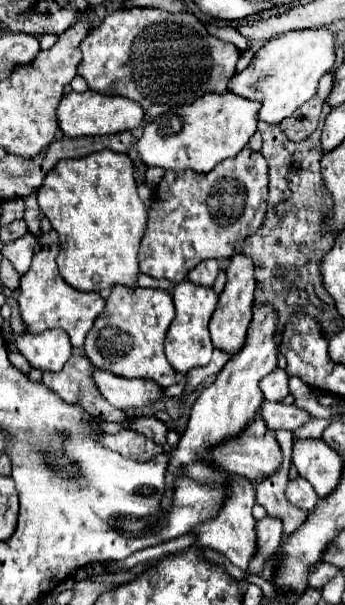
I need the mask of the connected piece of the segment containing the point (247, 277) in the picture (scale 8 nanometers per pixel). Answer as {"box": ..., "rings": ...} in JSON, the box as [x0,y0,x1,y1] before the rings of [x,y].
{"box":[210,253,254,355],"rings":[[[238,253],[230,257],[230,265],[226,269],[226,285],[224,291],[218,297],[218,307],[214,311],[214,317],[210,319],[210,337],[214,341],[214,347],[234,355],[240,351],[240,345],[244,345],[246,329],[252,321],[252,305],[254,305],[254,263],[250,257]]]}

